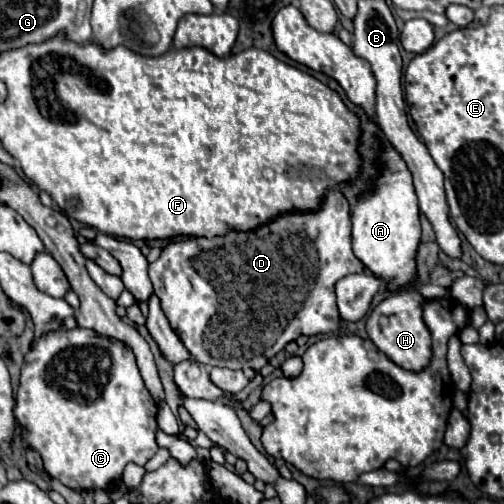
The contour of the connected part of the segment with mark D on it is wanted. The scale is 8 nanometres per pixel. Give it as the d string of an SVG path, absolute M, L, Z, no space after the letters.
M329 190L325 194L325 200L321 204L319 212L305 212L305 214L283 214L277 220L253 230L253 232L229 232L223 238L189 238L183 242L173 242L163 248L157 262L149 264L149 278L153 282L153 290L161 300L161 308L179 336L179 340L185 344L185 348L191 352L191 356L203 364L211 366L223 366L233 370L261 370L281 348L285 348L287 342L297 340L301 334L313 336L313 334L327 334L335 332L339 328L339 312L335 304L335 282L347 274L363 272L363 264L355 258L351 250L351 214L349 204L345 196L339 190Z

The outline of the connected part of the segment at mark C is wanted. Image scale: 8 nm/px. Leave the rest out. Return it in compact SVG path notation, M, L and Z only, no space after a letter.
M89 328L47 332L25 354L15 416L23 428L23 442L41 454L45 470L77 492L111 488L111 480L121 478L127 462L143 466L159 450L155 442L157 404L143 384L133 350Z

